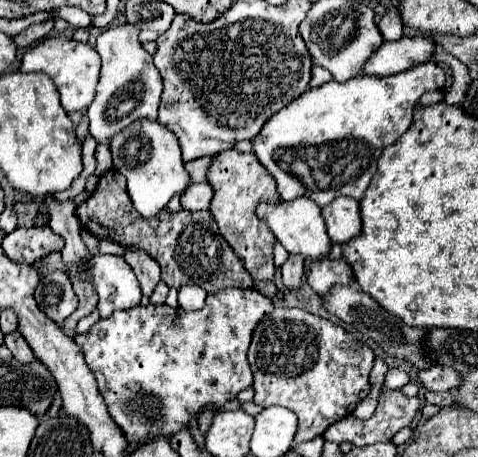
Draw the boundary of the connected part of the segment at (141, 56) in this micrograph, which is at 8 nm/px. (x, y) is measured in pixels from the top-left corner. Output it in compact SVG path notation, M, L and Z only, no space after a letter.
M137 25L109 27L97 37L97 53L101 55L101 77L97 83L97 95L87 109L89 129L97 143L109 143L113 133L119 133L135 119L157 119L157 107L161 97L161 75L153 65L153 57L143 49L139 41Z

